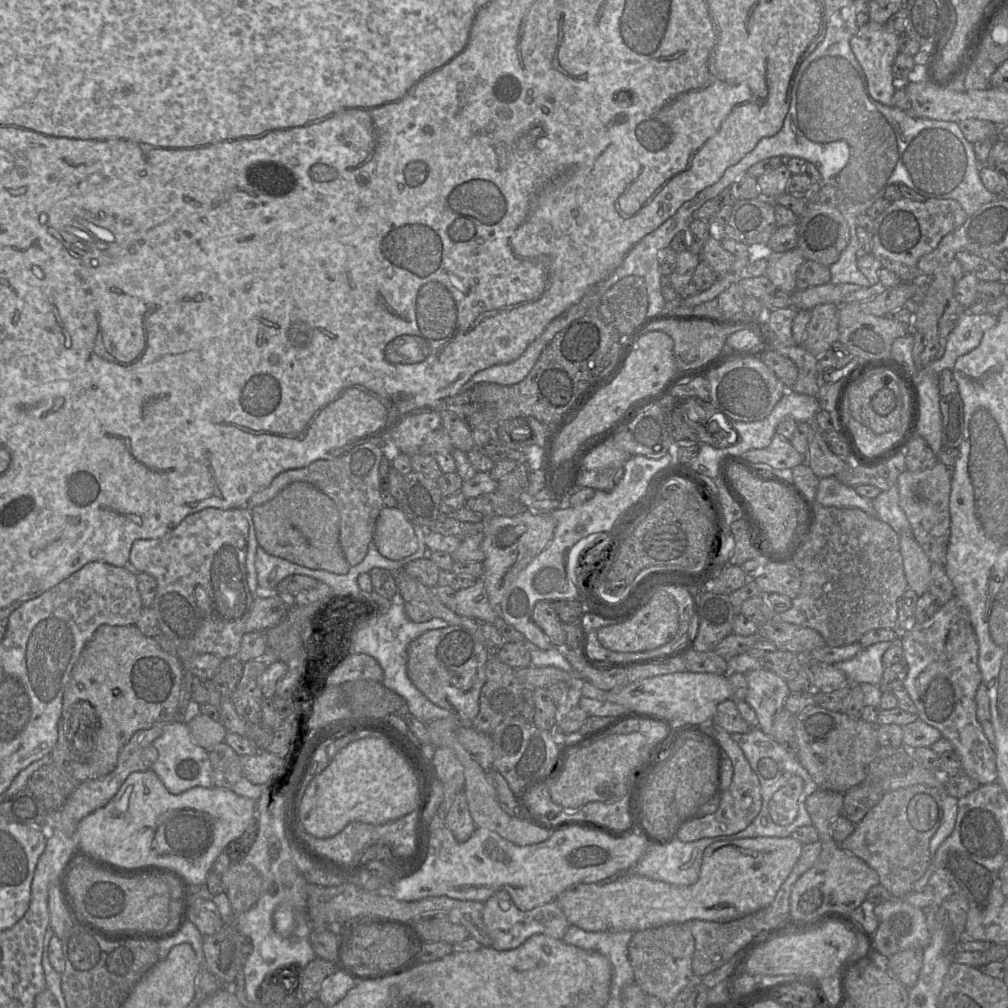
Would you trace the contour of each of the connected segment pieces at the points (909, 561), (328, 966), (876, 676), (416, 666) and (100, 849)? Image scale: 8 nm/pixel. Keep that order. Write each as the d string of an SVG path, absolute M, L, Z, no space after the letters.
M899 535L899 544L908 588L919 597L929 591L932 562L913 535Z
M316 957L304 968L296 968L294 971L294 977L299 978L300 975L300 982L297 984L299 986L297 996L306 1004L318 998L323 981L333 975L336 969L332 961Z
M890 641L875 643L862 648L853 658L833 665L845 673L850 683L878 685L884 671L882 656L892 645Z
M462 625L432 629L414 639L407 648L407 675L433 704L448 710L462 724L470 724L479 712L479 697L490 658L484 643Z
M152 770L147 771L137 771L131 773L117 794L103 807L95 810L85 818L83 818L77 827L78 834L78 844L80 844L86 850L100 856L103 859L111 861L117 865L127 866L127 867L149 867L155 866L157 868L169 870L185 879L191 887L193 885L204 884L206 882L207 876L212 871L213 863L216 858L225 851L227 845L239 838L250 825L252 819L255 817L256 811L256 800L240 796L232 791L232 789L212 787L193 787L179 795L171 794L157 774Z

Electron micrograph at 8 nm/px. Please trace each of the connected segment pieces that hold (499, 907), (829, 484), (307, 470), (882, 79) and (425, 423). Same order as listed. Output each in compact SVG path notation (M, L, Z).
M504 890L497 891L484 902L483 921L491 938L491 947L499 951L516 949L534 934L544 934L563 940L570 926L556 901L522 911L515 906L508 892Z
M835 477L819 480L815 501L824 507L858 508L870 517L876 517L871 499L860 496L854 487L842 484Z
M387 438L372 439L351 449L347 454L331 460L317 460L304 468L291 469L278 474L271 484L253 494L248 507L264 504L280 491L296 481L308 482L331 498L339 511L339 543L350 566L359 564L365 557L368 545L373 540L374 528L384 507L381 498L379 466L384 458Z
M867 22L850 39L851 50L865 73L871 97L886 106L891 106L898 85L893 76L892 65L899 53L899 36L899 33L889 31L885 25Z
M439 412L409 414L388 433L388 441L391 441L400 453L412 456L419 454L425 438L441 426L442 418Z

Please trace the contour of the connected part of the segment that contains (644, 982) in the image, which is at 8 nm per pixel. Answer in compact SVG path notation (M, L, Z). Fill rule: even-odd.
M676 923L634 932L628 945L630 964L635 983L647 995L657 997L664 1005L671 1005L678 994L691 983L694 975L692 958L694 937L687 923Z

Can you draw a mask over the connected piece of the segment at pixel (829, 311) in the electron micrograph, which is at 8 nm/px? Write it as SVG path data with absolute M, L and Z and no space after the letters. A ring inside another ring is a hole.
M828 303L814 307L801 346L815 357L823 355L839 339L838 307Z

